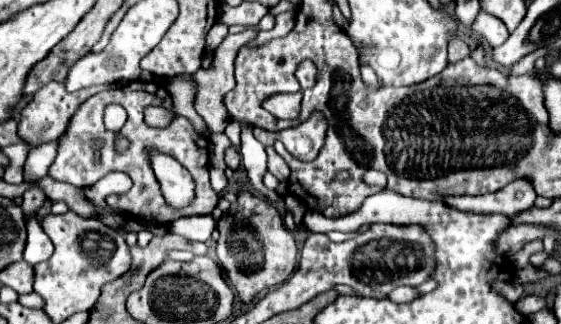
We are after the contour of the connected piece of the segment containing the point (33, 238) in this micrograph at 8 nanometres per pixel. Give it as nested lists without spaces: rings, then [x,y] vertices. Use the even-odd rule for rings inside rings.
[[[32,216],[28,222],[28,240],[24,250],[24,260],[28,260],[32,266],[38,262],[44,262],[52,256],[52,242],[44,234],[42,226],[38,224],[38,218]]]

